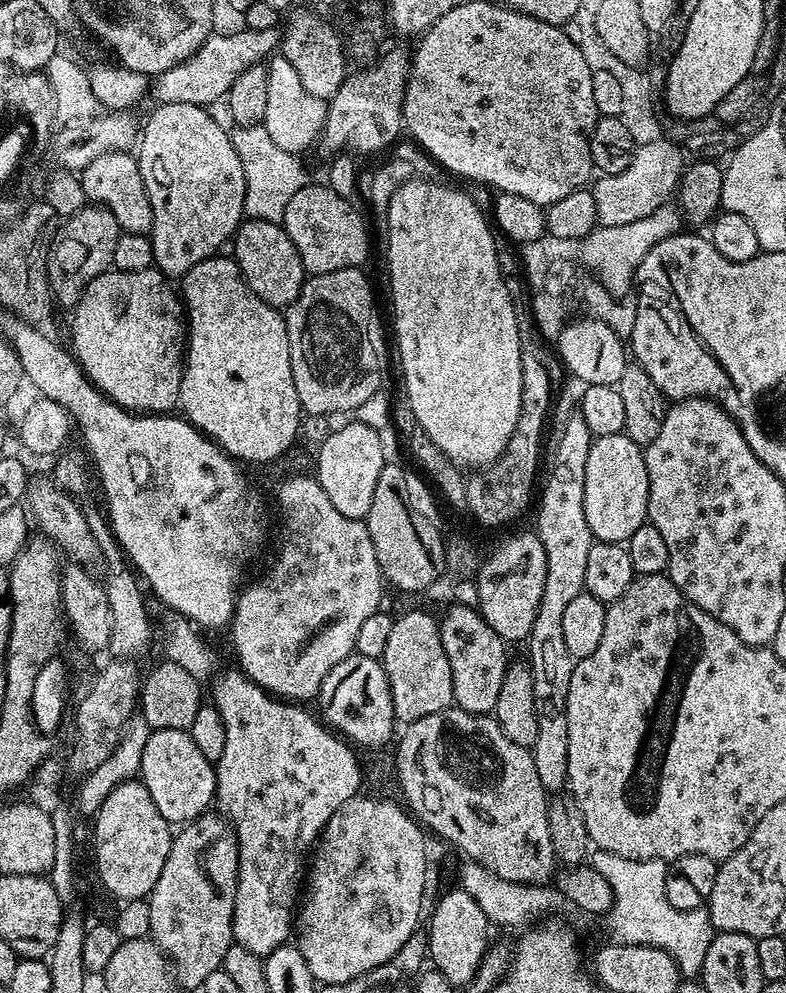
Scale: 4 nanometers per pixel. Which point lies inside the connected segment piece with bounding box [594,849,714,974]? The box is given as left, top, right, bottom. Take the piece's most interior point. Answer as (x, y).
(640, 904)

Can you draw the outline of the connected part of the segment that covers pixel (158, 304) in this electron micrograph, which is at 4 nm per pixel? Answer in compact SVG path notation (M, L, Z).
M155 267L137 272L109 270L94 278L75 301L71 351L95 384L113 404L140 414L164 414L177 407L180 398L182 361L186 356L186 312L179 295L172 293L163 272Z

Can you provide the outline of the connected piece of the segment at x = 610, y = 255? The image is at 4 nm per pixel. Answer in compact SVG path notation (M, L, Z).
M672 202L658 206L654 214L646 214L646 218L638 218L638 222L626 222L626 226L597 226L586 239L579 241L580 260L596 275L593 277L598 283L610 290L612 296L627 297L627 292L633 291L636 271L642 258L646 258L646 254L650 254L650 250L658 246L658 242L677 235L681 231L680 226L682 227L680 209Z

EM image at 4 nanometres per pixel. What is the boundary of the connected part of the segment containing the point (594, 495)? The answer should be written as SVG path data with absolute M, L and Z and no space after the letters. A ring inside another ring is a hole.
M623 432L593 439L584 471L586 522L597 541L626 542L648 520L648 471L641 445Z

